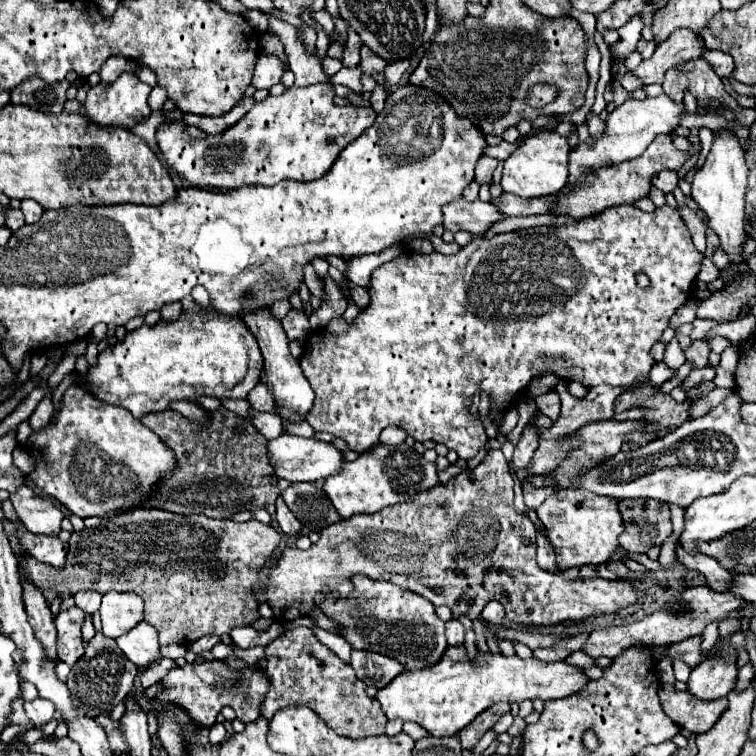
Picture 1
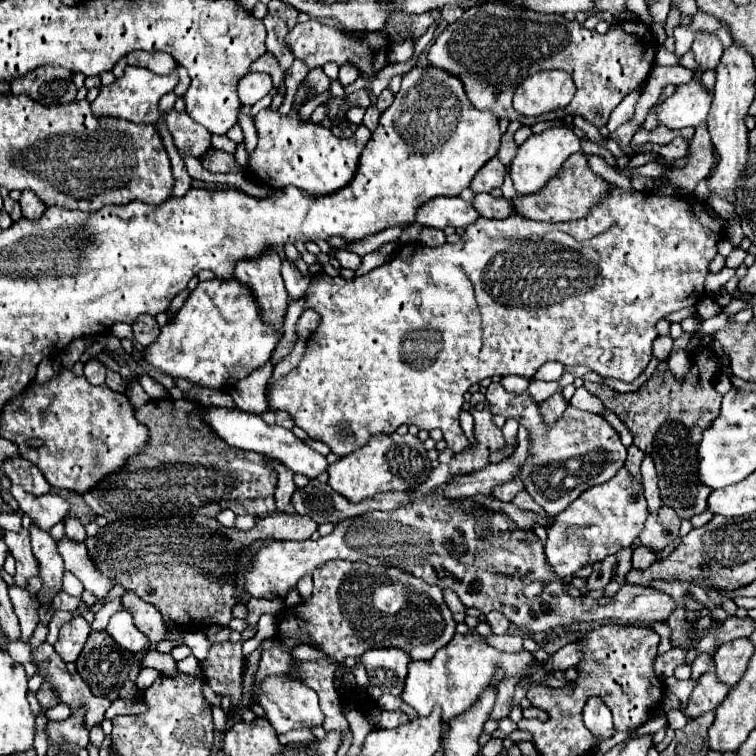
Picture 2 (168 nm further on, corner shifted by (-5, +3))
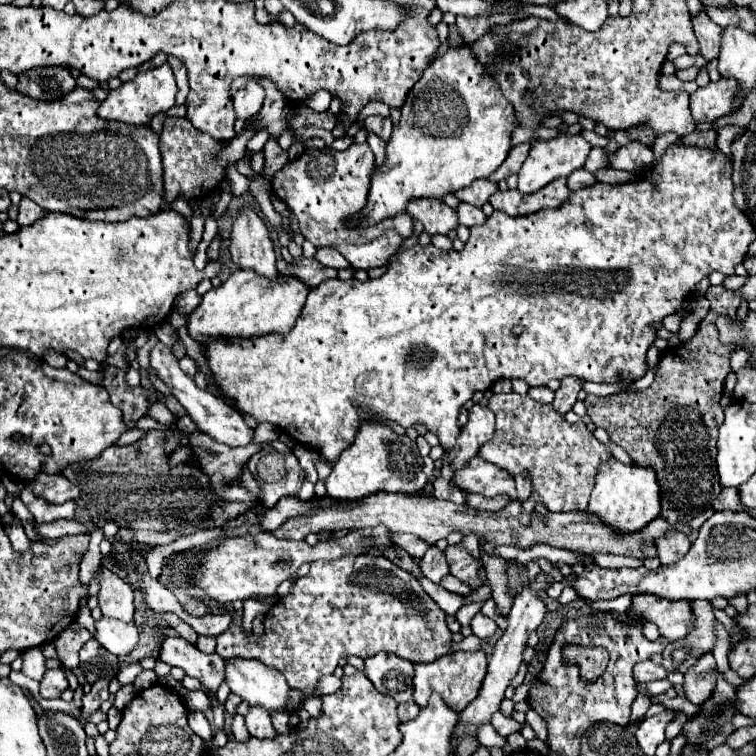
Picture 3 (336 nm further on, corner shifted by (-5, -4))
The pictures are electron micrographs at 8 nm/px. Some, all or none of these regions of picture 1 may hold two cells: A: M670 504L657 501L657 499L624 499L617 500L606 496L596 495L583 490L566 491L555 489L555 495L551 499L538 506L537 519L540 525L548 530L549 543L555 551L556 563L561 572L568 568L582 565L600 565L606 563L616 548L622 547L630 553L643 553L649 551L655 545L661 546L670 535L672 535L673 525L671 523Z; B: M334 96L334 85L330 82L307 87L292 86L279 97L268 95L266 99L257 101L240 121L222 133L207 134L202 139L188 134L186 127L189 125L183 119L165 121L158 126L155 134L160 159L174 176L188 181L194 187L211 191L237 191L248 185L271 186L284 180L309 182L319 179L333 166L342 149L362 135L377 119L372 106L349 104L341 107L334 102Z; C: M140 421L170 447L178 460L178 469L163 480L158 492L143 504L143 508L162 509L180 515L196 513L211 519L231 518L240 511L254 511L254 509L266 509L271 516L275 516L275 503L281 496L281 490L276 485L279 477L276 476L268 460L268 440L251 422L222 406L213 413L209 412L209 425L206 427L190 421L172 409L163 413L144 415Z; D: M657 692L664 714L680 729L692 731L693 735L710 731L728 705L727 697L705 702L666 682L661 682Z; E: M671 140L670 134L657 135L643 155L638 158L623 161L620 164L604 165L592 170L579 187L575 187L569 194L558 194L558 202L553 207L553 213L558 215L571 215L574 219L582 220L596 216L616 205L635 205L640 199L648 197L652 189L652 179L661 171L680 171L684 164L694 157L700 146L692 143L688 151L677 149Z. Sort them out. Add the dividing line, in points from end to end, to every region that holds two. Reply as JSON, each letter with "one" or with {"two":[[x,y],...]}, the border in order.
{"A":{"two":[[618,500],[616,506],[623,525],[623,529],[616,540],[619,544]]},"B":"one","C":"one","D":"one","E":"one"}

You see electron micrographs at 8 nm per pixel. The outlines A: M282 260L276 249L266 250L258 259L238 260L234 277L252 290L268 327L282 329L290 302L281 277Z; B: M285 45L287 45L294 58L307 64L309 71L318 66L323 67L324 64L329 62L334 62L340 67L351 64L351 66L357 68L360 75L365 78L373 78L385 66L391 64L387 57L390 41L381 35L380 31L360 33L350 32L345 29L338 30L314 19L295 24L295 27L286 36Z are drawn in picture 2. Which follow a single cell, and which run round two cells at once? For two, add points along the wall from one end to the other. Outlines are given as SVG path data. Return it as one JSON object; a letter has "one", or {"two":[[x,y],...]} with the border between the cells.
{"A":"one","B":"one"}

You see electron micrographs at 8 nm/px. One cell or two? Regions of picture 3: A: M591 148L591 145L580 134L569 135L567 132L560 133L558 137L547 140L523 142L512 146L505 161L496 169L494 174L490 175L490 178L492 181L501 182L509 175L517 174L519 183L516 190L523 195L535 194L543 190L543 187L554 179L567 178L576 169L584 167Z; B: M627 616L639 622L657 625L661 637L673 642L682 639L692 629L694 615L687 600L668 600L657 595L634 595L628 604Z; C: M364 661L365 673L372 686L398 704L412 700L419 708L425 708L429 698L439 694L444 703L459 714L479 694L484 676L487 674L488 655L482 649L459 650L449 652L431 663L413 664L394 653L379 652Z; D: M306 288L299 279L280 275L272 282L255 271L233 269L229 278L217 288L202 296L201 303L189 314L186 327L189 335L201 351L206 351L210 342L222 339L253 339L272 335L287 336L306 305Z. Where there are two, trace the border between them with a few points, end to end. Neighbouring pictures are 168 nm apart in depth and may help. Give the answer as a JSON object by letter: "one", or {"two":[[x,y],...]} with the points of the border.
{"A":{"two":[[532,142],[524,161],[516,173]]},"B":"one","C":{"two":[[414,664],[411,680],[412,699]]},"D":"one"}

